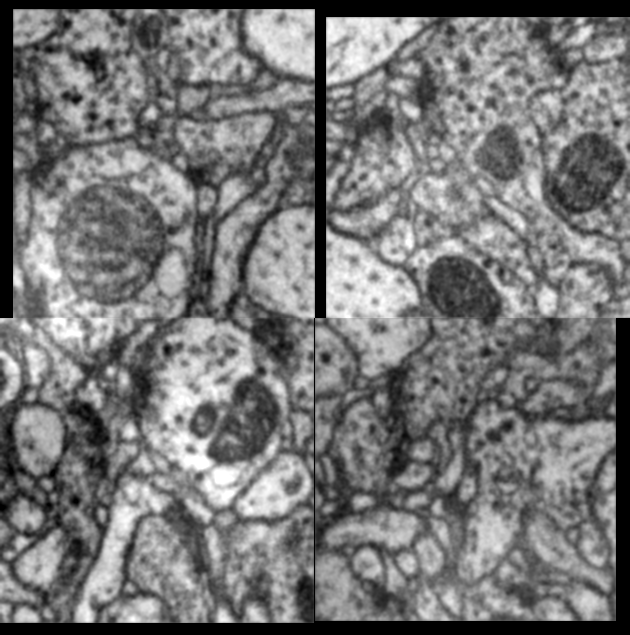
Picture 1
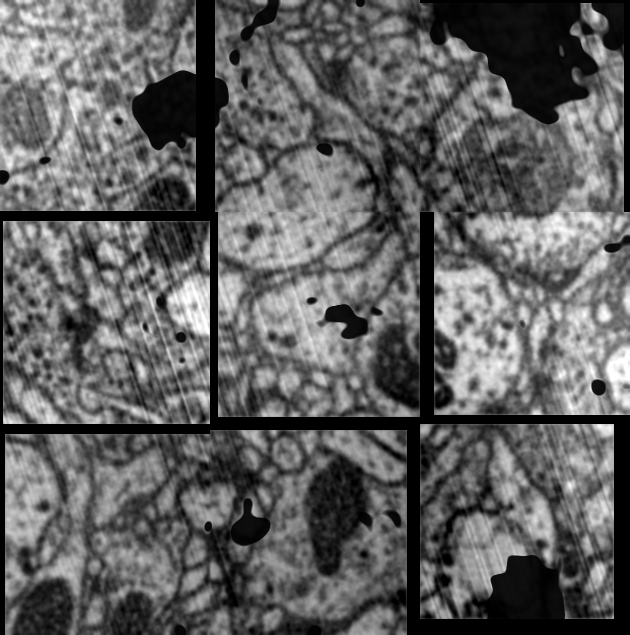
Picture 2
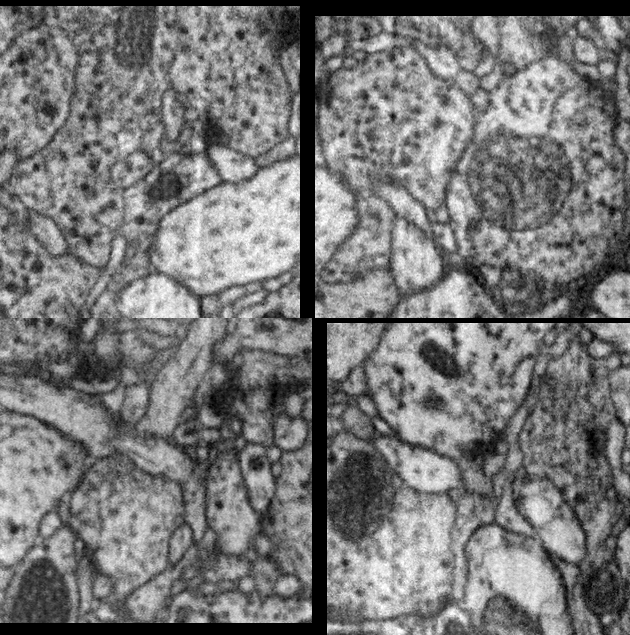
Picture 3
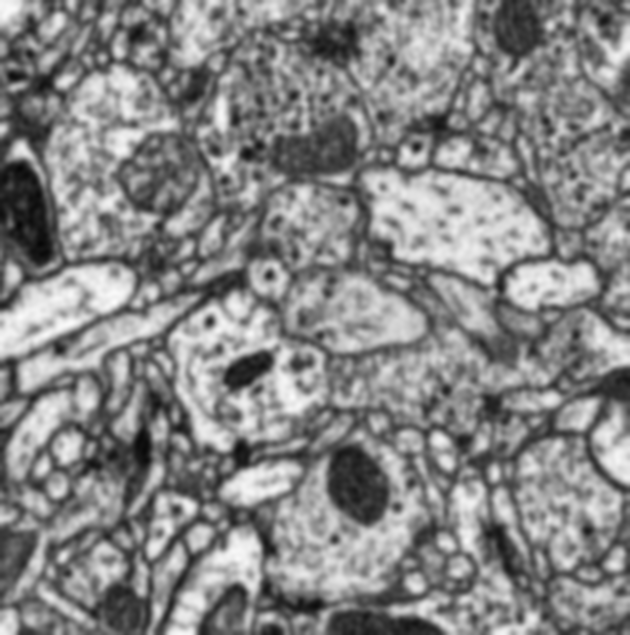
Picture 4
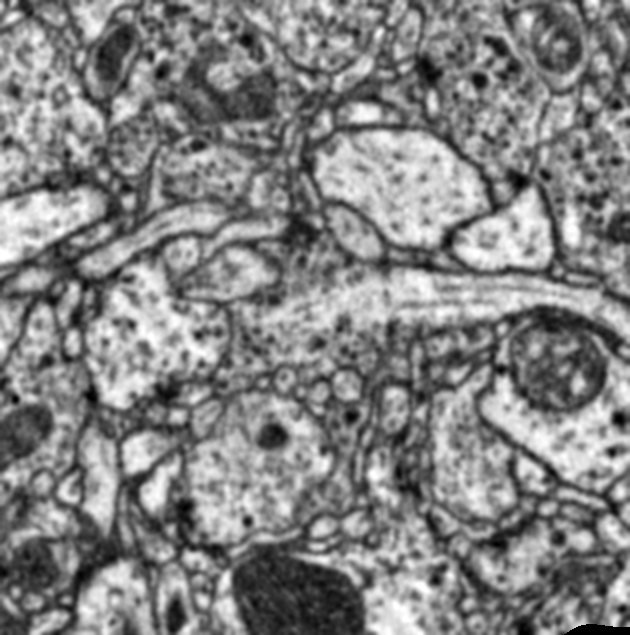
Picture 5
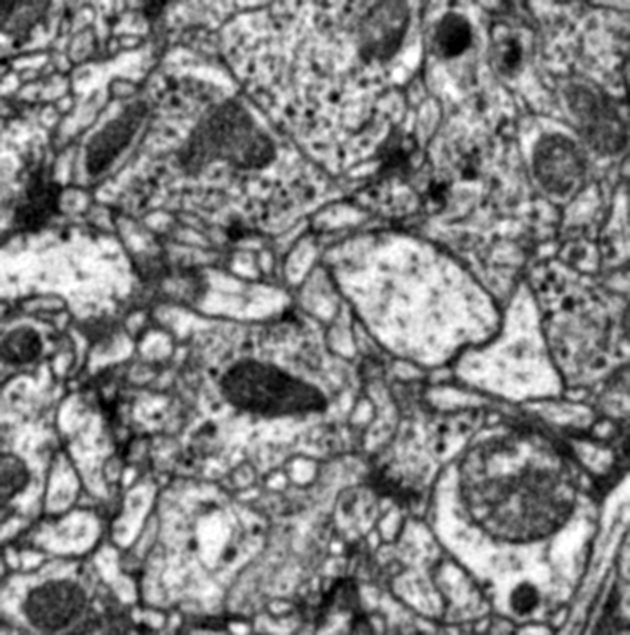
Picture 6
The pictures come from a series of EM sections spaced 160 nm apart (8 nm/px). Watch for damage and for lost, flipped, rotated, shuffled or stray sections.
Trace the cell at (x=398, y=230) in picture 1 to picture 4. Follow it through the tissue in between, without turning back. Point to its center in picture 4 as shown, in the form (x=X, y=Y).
(x=414, y=155)

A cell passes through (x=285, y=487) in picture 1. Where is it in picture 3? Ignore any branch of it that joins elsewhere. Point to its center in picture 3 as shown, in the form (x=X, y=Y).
(x=420, y=468)

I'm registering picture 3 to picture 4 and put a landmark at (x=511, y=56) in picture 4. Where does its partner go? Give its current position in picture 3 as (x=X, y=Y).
(x=143, y=76)

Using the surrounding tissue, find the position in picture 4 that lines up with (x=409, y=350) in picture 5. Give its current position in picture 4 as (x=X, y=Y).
(x=495, y=394)

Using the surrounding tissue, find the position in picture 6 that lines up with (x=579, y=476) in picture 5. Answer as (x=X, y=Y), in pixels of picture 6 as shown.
(x=528, y=603)

